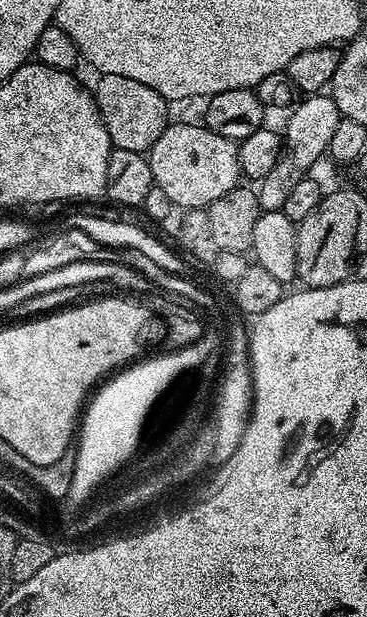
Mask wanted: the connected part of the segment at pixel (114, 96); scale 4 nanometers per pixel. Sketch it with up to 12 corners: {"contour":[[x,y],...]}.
{"contour":[[102,75],[97,109],[113,148],[148,153],[171,117],[151,86]]}

